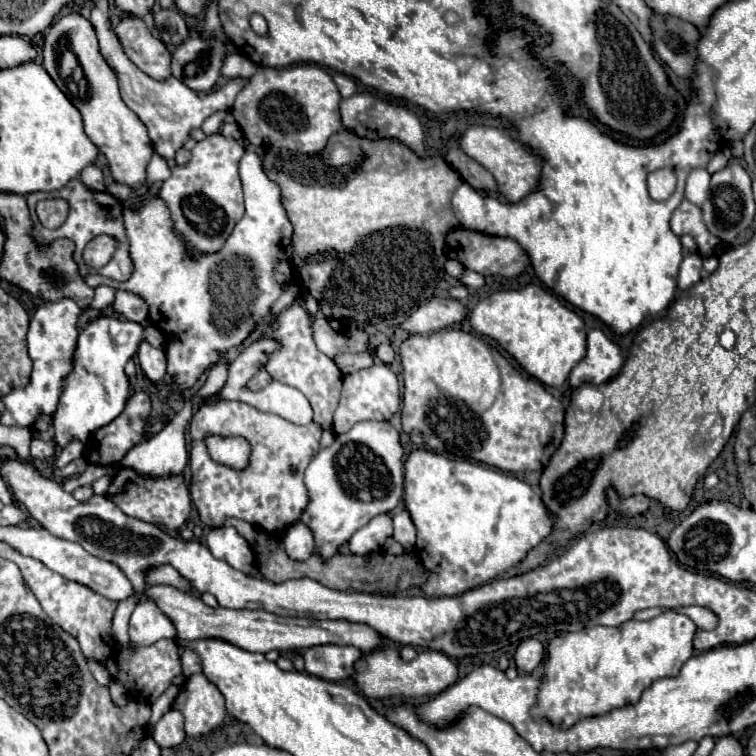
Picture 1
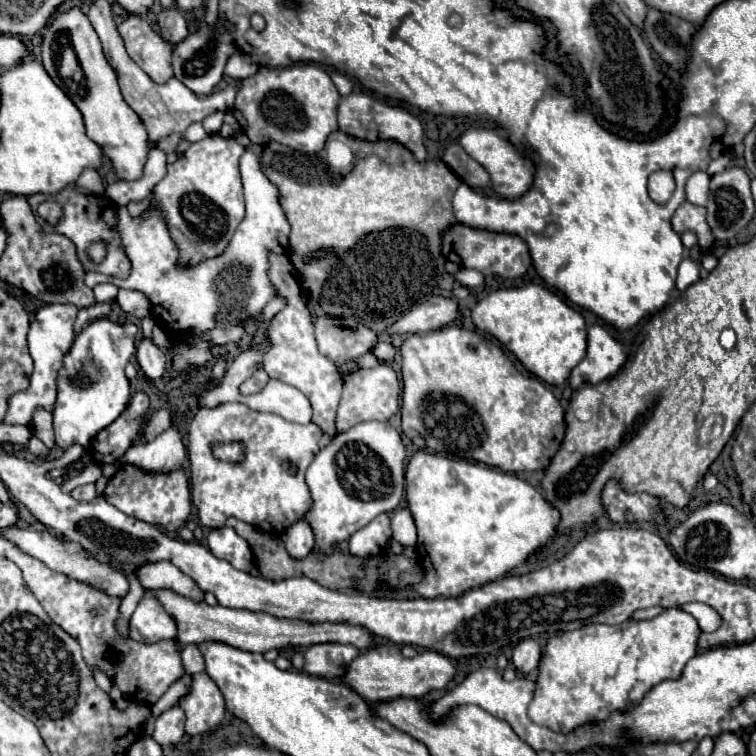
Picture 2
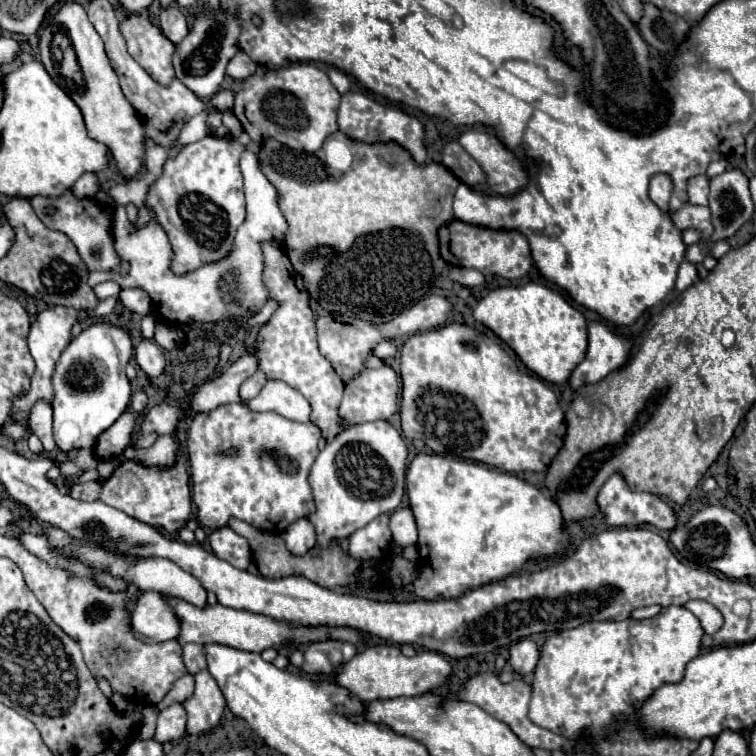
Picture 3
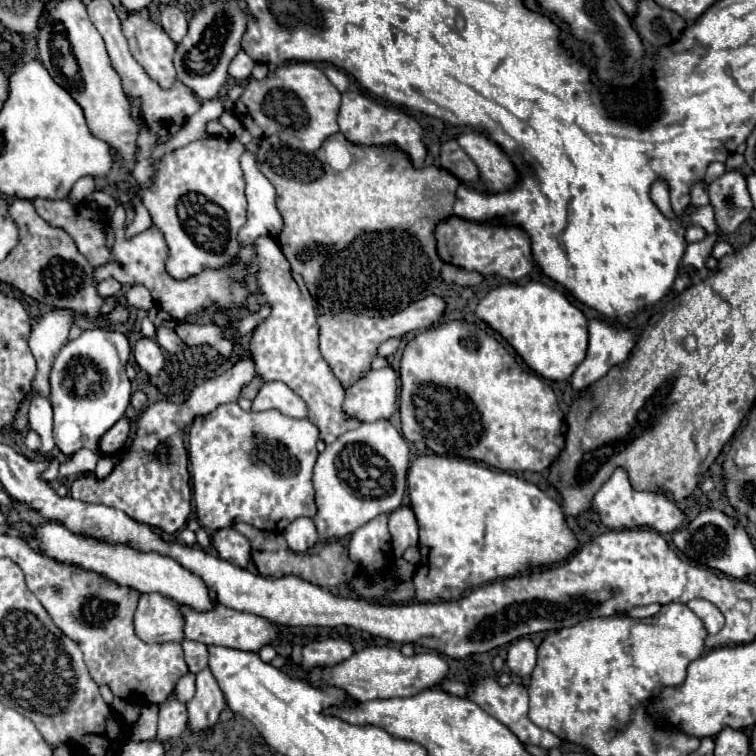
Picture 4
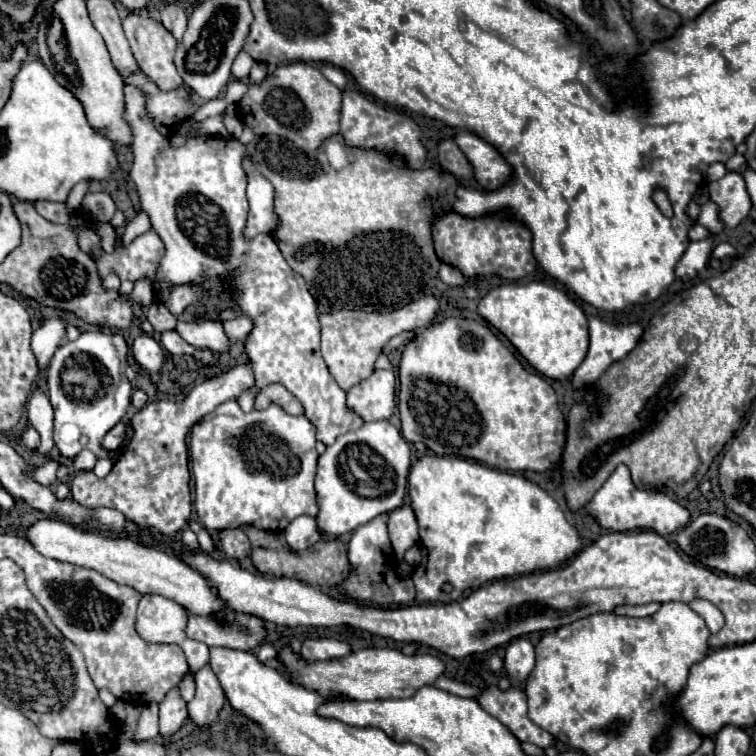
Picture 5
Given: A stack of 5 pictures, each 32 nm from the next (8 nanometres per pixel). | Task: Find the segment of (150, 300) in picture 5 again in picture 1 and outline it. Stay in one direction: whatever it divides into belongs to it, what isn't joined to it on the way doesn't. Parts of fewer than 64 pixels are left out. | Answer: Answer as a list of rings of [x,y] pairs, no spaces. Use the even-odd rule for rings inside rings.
[[[124,290],[116,292],[112,308],[116,310],[118,316],[122,316],[126,320],[132,320],[132,322],[144,322],[148,318],[148,306],[146,306],[146,302],[140,296],[124,292]]]

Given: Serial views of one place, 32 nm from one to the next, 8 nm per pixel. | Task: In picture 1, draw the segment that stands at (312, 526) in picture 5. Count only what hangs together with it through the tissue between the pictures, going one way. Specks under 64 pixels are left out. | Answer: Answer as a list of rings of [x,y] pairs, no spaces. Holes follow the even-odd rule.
[[[296,522],[288,528],[288,532],[284,534],[284,546],[286,546],[286,554],[292,560],[306,560],[310,558],[310,554],[314,552],[314,538],[308,526],[304,526],[302,522]]]

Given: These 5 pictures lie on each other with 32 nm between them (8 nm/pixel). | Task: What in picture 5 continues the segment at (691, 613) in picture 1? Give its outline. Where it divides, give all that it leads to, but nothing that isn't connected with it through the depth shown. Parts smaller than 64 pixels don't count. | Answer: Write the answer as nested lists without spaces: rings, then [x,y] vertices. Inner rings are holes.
[[[692,600],[690,608],[706,622],[706,626],[708,626],[708,630],[712,634],[716,634],[724,626],[724,616],[712,602],[708,602],[708,600]]]

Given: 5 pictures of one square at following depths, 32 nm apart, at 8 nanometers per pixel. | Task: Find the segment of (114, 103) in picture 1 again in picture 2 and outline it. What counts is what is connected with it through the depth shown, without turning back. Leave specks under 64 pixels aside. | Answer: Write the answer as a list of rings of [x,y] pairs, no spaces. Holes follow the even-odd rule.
[[[72,8],[66,14],[58,14],[56,18],[50,20],[50,24],[42,30],[44,40],[42,40],[42,62],[46,72],[50,74],[50,78],[60,86],[62,92],[68,94],[68,98],[76,104],[76,108],[82,112],[84,116],[84,126],[86,126],[86,134],[90,140],[94,140],[98,146],[102,146],[102,152],[110,158],[114,174],[118,180],[140,180],[144,174],[144,164],[148,160],[148,134],[144,124],[140,124],[140,118],[136,116],[136,112],[132,112],[132,108],[128,108],[128,104],[124,102],[120,88],[118,88],[118,80],[116,80],[116,72],[112,72],[104,52],[102,52],[102,44],[90,24],[90,20],[82,14],[80,8]],[[58,34],[66,34],[70,40],[70,46],[74,48],[80,68],[84,72],[84,86],[78,84],[64,84],[64,80],[58,76],[56,64],[54,64],[54,50],[52,44],[56,40]]]

